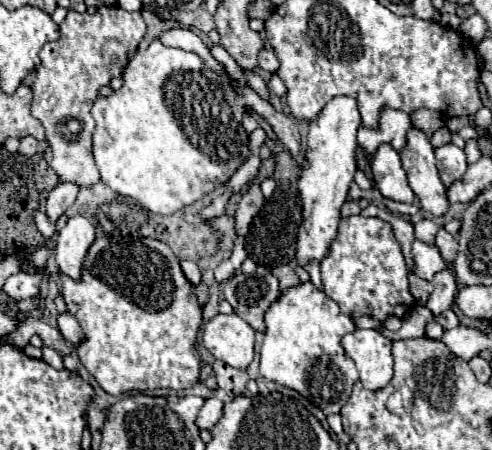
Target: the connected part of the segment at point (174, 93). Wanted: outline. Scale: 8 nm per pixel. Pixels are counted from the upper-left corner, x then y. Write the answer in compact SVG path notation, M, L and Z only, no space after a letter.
M156 38L146 50L138 50L124 70L124 86L110 96L100 96L92 106L96 120L94 158L102 181L112 192L128 196L154 214L174 214L202 196L226 184L248 158L248 134L242 128L244 110L236 108L236 94L216 74L204 70L196 54L168 48Z

